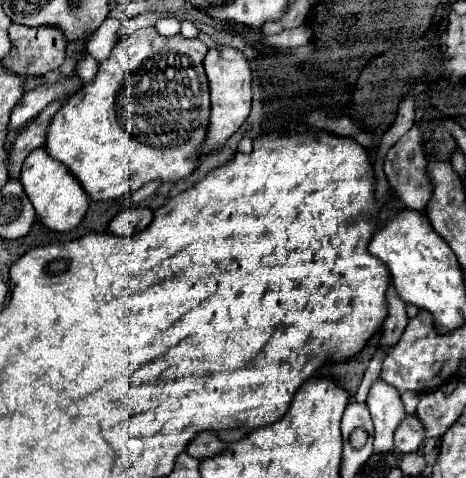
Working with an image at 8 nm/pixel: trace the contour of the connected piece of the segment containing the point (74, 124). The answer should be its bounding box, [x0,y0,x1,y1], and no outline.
[45,28,211,200]

